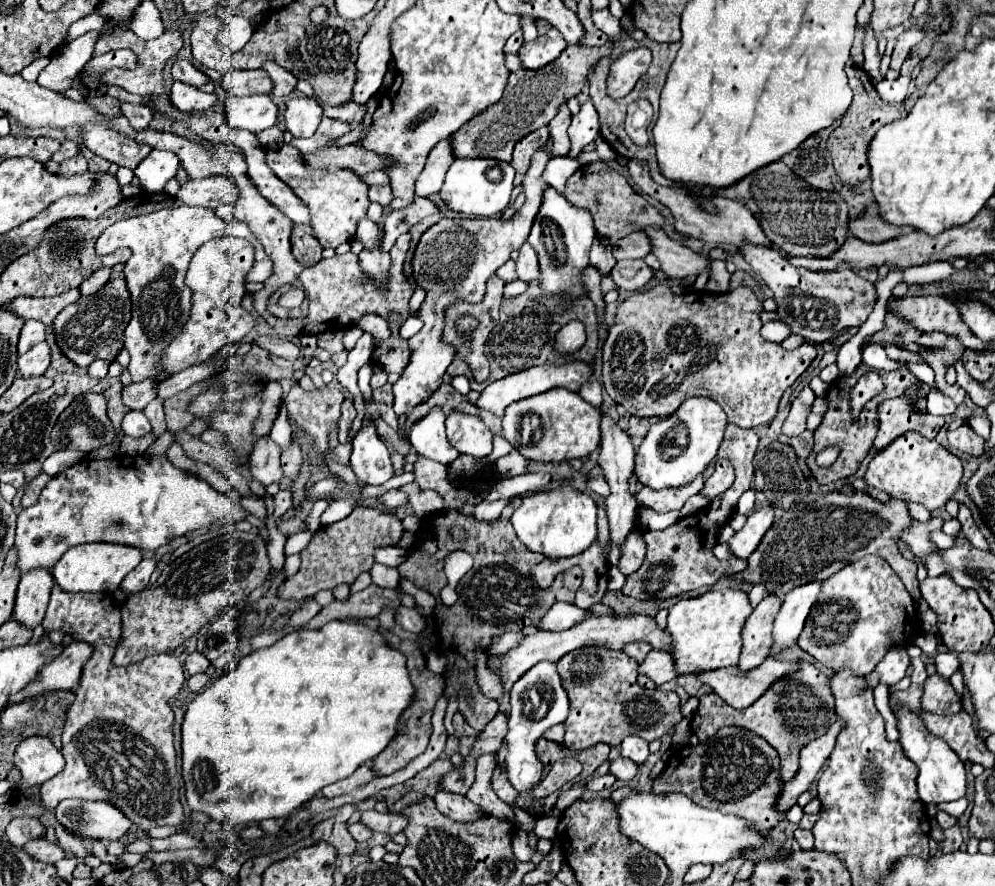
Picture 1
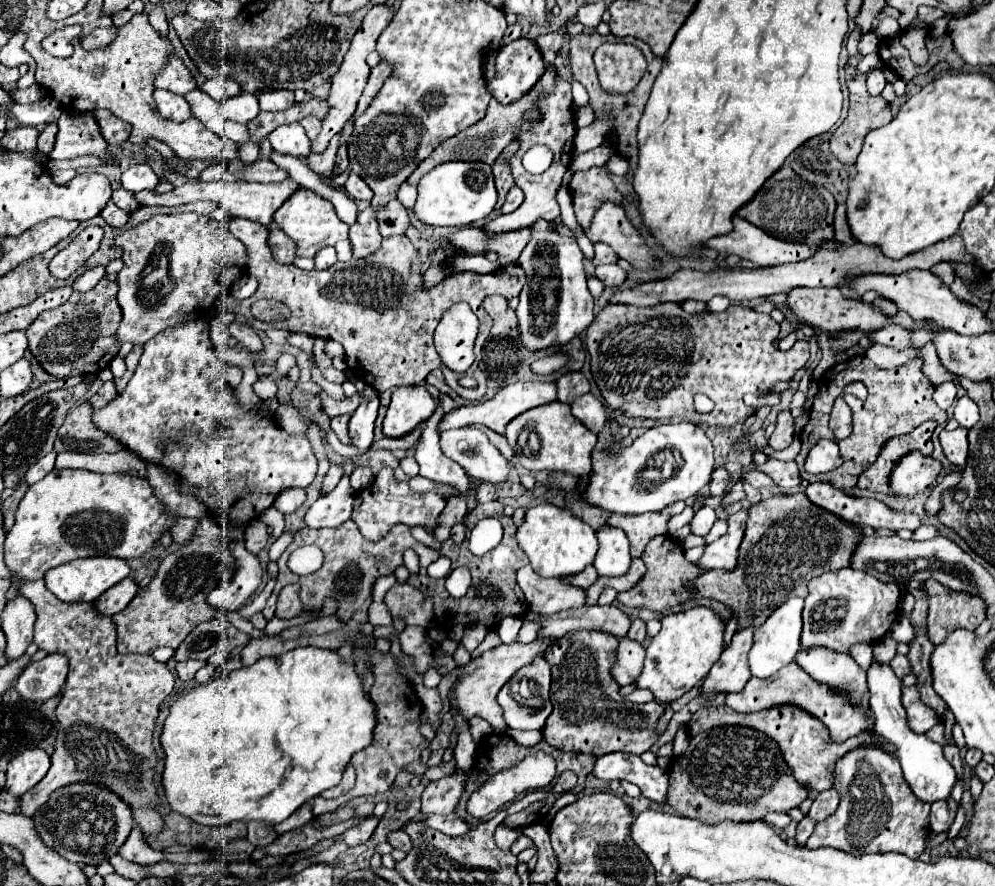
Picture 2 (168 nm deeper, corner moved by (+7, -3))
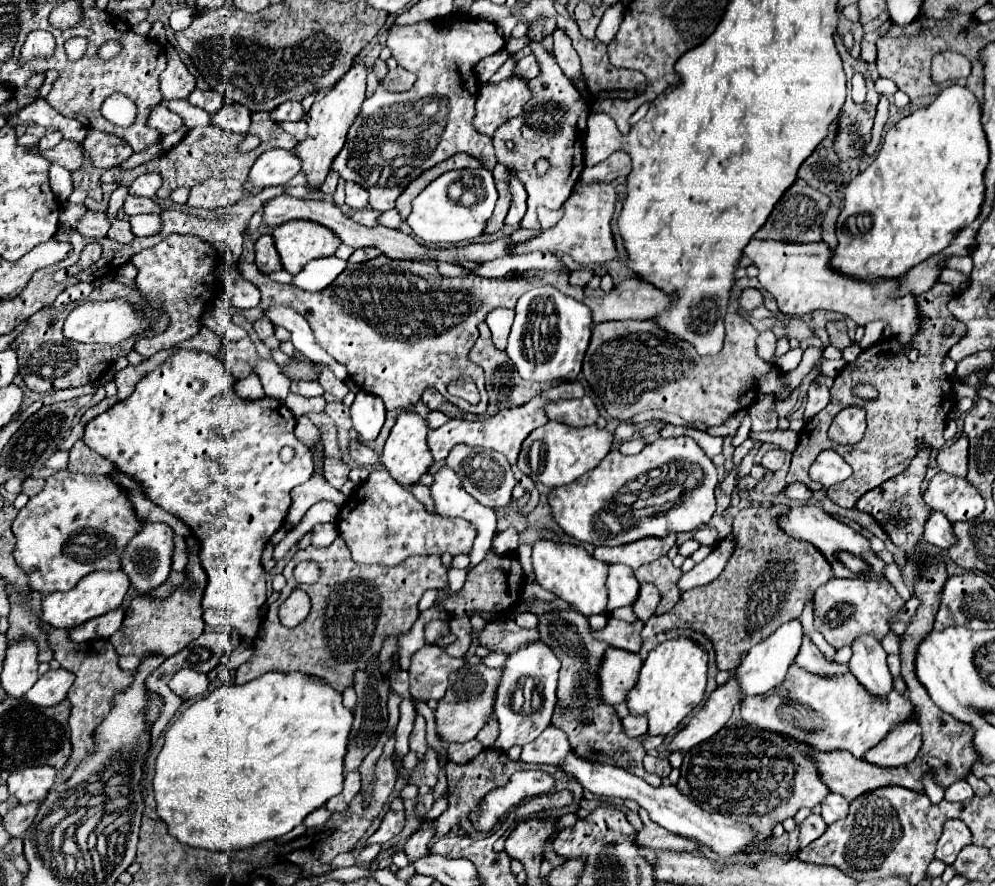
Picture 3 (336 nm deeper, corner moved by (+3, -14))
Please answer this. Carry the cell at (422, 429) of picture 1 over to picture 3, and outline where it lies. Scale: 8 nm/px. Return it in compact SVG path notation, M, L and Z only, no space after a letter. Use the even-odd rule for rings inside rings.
M443 467L435 475L431 495L435 499L435 509L439 515L461 517L477 527L477 539L475 539L473 551L469 553L471 557L469 567L475 567L477 563L481 563L483 557L489 553L491 539L495 535L495 525L497 525L495 511L489 507L483 507L471 495L467 495L467 491L461 487L459 477L447 467Z

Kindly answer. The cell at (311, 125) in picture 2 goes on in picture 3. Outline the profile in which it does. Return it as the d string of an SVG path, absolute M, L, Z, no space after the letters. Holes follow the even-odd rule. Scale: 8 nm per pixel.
M297 121L297 123L281 123L281 129L287 131L289 135L293 135L297 141L303 141L307 135L307 123L305 121Z

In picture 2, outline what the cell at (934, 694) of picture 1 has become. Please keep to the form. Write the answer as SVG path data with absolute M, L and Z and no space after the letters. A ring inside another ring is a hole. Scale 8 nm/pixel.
M917 686L903 688L903 708L907 710L911 730L915 730L919 734L925 734L929 728L933 728L937 722L941 722L941 716L921 702Z

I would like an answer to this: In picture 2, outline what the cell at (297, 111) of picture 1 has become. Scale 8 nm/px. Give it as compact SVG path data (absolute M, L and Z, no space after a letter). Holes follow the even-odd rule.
M285 124L275 128L271 134L271 148L281 152L281 154L291 154L291 156L309 156L311 154L311 142L305 134L305 128L301 124Z

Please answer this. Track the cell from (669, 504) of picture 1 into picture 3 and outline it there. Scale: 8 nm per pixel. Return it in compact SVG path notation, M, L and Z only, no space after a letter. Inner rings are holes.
M667 535L665 539L647 537L629 545L621 547L597 547L593 551L595 559L601 559L603 563L623 563L631 569L639 569L643 563L651 563L653 559L659 559L661 555L667 555L667 551L673 547L677 535Z

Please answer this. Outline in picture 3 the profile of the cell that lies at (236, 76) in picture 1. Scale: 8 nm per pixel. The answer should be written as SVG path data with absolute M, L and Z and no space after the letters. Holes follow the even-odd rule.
M195 89L189 95L189 101L191 101L191 105L197 105L197 107L205 109L209 115L217 113L225 105L225 99L221 95L217 95L217 91L213 91L213 89L207 89L207 91Z

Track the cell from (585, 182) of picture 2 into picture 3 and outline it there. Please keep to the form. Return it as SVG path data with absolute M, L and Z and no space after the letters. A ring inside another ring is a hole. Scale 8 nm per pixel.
M615 151L605 161L597 163L595 167L585 167L581 181L583 183L597 183L597 181L613 181L617 177L627 177L631 173L631 157L625 151Z

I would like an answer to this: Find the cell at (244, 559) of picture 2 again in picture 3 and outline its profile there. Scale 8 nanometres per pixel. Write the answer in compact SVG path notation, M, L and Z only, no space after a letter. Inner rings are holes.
M177 351L169 361L165 361L159 369L155 369L153 373L149 373L147 377L143 377L133 395L127 397L125 401L119 401L117 405L113 405L109 411L101 413L99 417L95 417L91 423L87 423L87 431L83 435L83 441L93 449L97 451L101 457L109 459L117 471L133 477L137 483L145 483L147 485L141 485L143 487L143 493L155 503L159 505L161 509L165 509L167 513L175 515L177 519L181 519L193 533L193 537L199 541L201 549L199 549L199 561L201 561L201 567L205 569L207 573L207 587L205 587L205 595L203 595L203 607L213 607L217 609L225 619L227 623L245 639L245 641L251 641L259 629L259 609L263 607L265 599L267 599L267 589L265 589L265 573L263 573L263 567L261 567L261 553L265 549L265 545L269 543L269 539L273 537L273 533L285 523L285 517L287 517L287 511L289 511L289 505L291 505L291 489L309 481L311 475L313 475L313 461L311 461L311 451L295 437L293 429L295 429L295 415L289 411L289 407L279 401L279 399L269 399L269 397L263 397L263 399L257 399L257 401L249 401L249 399L241 399L235 391L233 391L233 377L225 371L225 367L221 365L221 361L215 357L215 355L209 355L209 353L199 353L199 351ZM289 445L295 449L295 455L289 463L283 463L279 459L279 451ZM201 477L205 477L205 485L189 485L191 481L199 481Z

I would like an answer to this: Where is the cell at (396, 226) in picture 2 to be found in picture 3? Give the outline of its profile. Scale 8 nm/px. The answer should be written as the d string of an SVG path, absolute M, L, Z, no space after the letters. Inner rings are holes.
M361 209L361 211L349 211L347 213L353 221L357 221L357 223L361 223L361 225L365 225L365 227L375 227L377 225L377 211L373 211L373 209Z

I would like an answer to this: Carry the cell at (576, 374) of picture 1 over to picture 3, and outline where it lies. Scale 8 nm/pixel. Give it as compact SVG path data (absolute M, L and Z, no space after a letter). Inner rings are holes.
M533 397L527 405L523 407L517 407L517 409L503 409L499 411L497 415L485 419L485 421L461 421L461 419L451 419L447 421L443 427L439 429L433 429L429 431L429 437L427 437L427 445L433 453L433 457L437 461L443 461L449 451L463 443L463 445L469 445L469 447L485 447L485 449L493 449L493 451L499 451L503 455L507 455L509 463L515 465L517 463L517 455L519 455L519 449L521 449L521 443L525 441L525 437L547 423L547 417L543 413L543 405L547 403L547 399L543 397Z

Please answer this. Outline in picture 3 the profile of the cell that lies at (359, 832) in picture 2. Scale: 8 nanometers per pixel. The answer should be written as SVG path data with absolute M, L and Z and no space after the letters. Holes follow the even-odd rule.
M387 811L383 821L381 821L379 831L369 839L369 845L387 843L389 839L393 839L393 837L397 837L401 833L403 825L405 825L405 813L403 811Z

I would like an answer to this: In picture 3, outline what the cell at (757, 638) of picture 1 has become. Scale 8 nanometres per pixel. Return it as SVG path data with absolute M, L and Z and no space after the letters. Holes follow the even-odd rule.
M731 675L727 685L717 687L711 693L711 697L703 703L703 707L691 719L685 721L683 729L667 745L667 751L669 753L689 751L697 743L707 741L719 729L723 729L733 713L733 707L739 703L739 687L737 685L739 683L737 683L735 675Z

